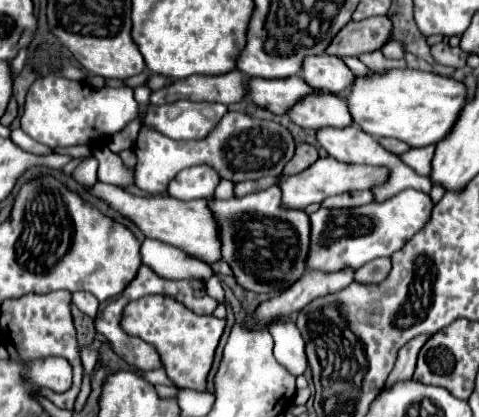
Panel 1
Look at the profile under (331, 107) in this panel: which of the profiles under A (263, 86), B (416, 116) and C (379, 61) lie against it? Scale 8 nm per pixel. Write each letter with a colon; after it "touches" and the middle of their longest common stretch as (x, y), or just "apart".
A: touches (300, 99)
B: touches (347, 109)
C: apart

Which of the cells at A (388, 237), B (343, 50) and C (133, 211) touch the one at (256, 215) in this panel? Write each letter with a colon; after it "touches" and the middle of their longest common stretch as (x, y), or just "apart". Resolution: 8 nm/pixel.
A: touches (309, 242)
B: apart
C: touches (216, 227)

